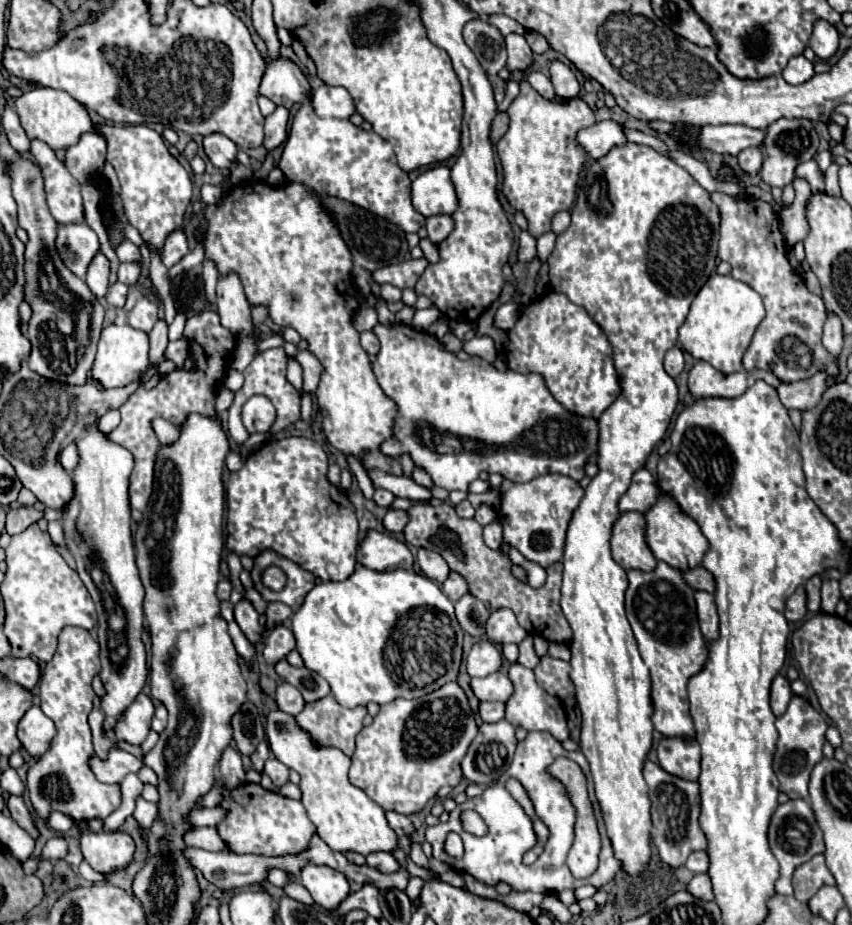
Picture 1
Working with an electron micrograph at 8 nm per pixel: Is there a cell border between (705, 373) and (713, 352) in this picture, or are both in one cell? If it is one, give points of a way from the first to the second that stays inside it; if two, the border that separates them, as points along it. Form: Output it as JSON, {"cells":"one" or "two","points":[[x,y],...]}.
{"cells":"two","points":[[697,361],[707,361],[723,376],[730,376],[744,369]]}

